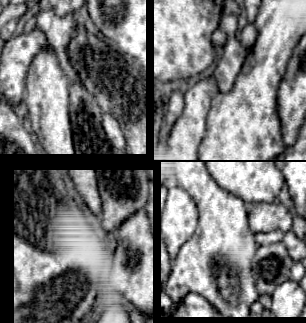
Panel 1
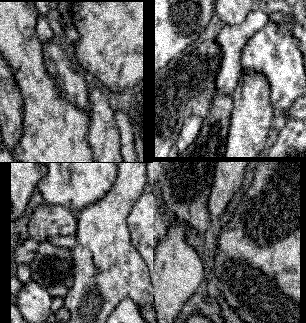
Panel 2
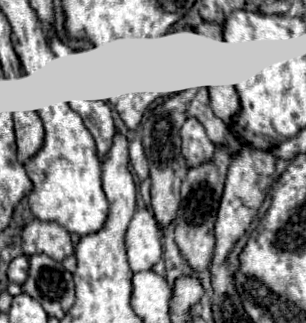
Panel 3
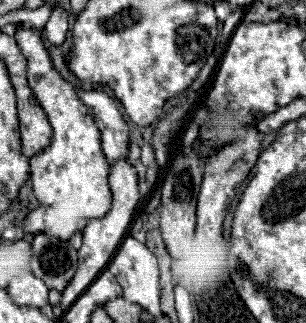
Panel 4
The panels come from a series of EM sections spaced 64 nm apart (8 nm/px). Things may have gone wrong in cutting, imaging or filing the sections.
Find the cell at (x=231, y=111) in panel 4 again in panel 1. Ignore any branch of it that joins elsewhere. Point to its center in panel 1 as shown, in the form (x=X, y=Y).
(x=16, y=55)

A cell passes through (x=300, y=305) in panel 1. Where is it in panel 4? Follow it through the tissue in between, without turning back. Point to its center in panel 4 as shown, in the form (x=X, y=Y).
(x=26, y=290)

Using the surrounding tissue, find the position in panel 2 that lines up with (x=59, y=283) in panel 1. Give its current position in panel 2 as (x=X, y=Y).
(x=252, y=275)

